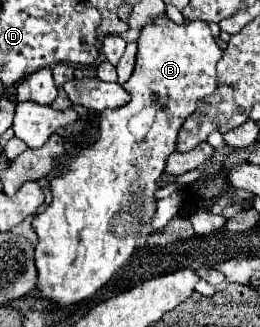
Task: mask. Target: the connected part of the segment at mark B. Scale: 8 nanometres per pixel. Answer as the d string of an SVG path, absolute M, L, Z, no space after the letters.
M159 17L153 25L141 31L137 45L135 71L123 85L131 95L131 101L119 109L103 111L99 115L95 143L83 147L73 157L59 161L59 171L49 179L53 201L43 213L35 215L31 223L39 239L35 245L37 289L41 299L57 307L71 307L91 297L129 263L137 249L141 229L149 225L155 215L159 177L165 171L167 155L175 153L181 125L197 109L197 103L217 89L217 63L223 59L223 49L215 43L207 23L185 21L183 25L177 25L167 17Z

